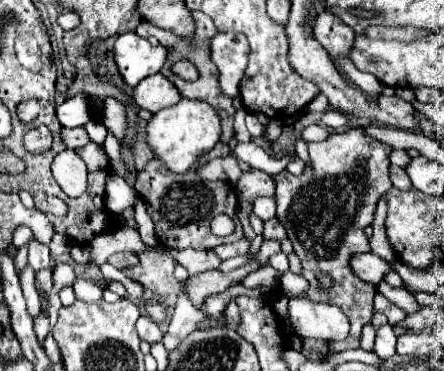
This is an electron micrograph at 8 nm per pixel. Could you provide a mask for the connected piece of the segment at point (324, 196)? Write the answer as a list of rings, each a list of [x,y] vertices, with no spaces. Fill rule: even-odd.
[[[359,129],[332,134],[323,142],[309,142],[309,163],[301,175],[291,175],[287,169],[273,175],[277,219],[283,223],[289,241],[303,265],[303,277],[309,281],[306,298],[339,305],[351,321],[351,331],[343,341],[331,343],[335,351],[359,347],[361,327],[371,321],[375,285],[355,277],[349,269],[353,253],[369,251],[365,227],[371,225],[379,195],[391,189],[389,155],[392,148],[365,137]],[[319,273],[327,273],[333,283],[329,289],[319,287]]]

